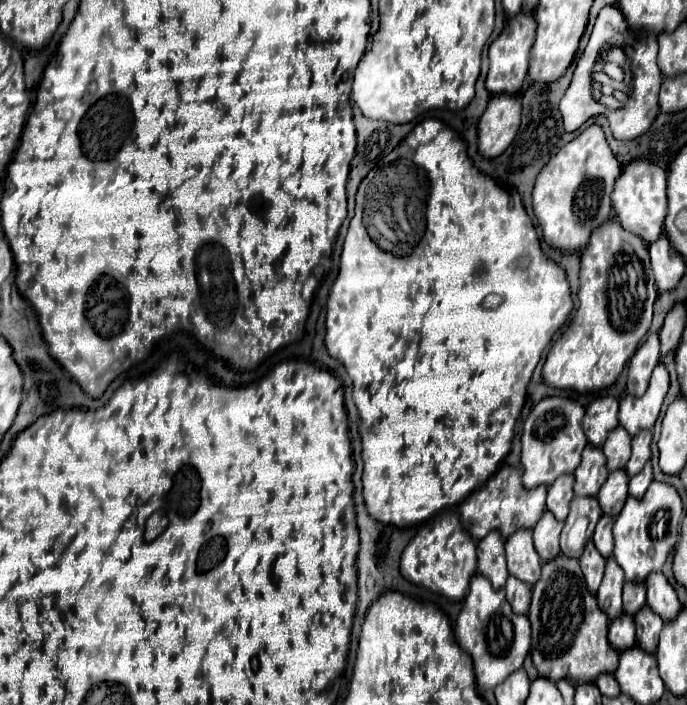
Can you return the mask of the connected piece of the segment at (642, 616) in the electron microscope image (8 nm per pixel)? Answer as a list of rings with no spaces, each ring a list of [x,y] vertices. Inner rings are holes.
[[[644,605],[636,615],[636,643],[640,643],[640,647],[644,647],[644,651],[656,651],[656,643],[658,643],[658,633],[664,625],[664,619],[652,611],[650,605]]]

